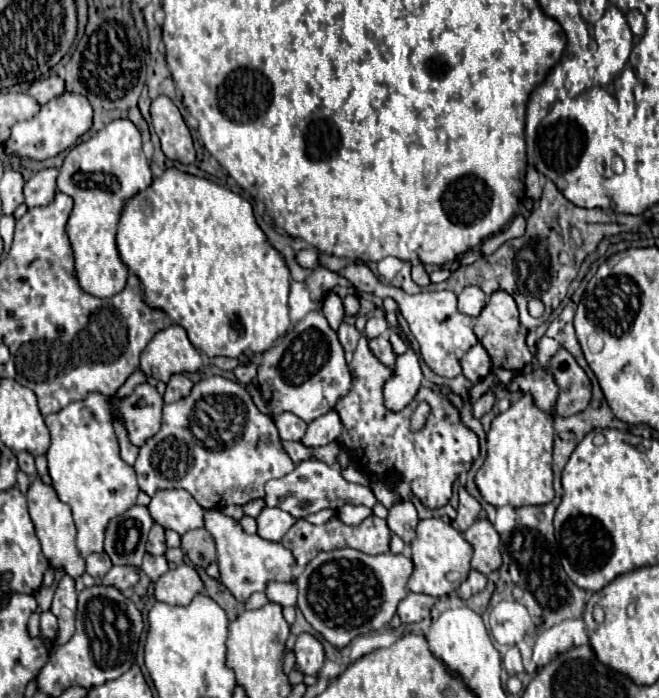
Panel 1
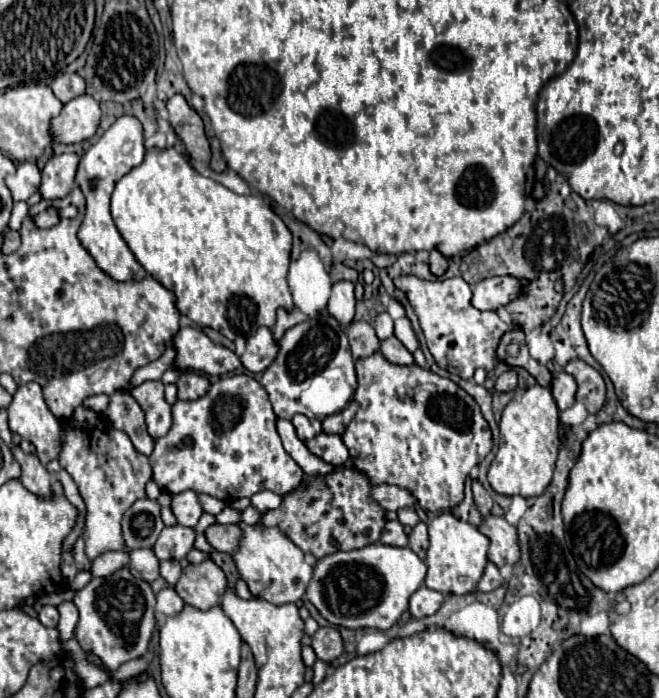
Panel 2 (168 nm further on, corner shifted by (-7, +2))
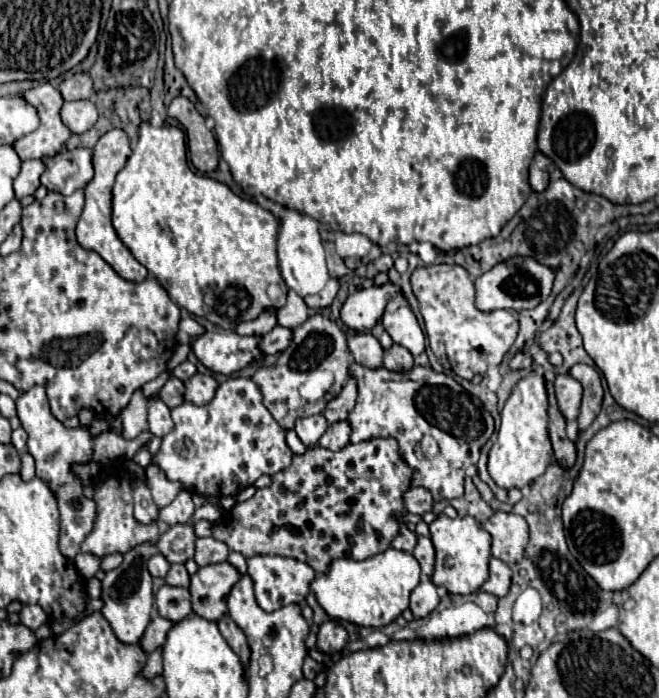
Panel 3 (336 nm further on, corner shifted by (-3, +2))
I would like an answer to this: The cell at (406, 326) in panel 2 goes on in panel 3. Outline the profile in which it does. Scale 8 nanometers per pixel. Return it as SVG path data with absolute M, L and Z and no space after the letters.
M399 307L393 313L383 315L383 327L391 335L391 339L409 349L411 355L419 355L425 351L425 335L417 323L417 317L413 315L411 307Z

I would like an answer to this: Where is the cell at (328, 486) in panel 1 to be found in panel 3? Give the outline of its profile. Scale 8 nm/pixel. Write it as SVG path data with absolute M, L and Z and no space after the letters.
M415 487L415 489L409 489L405 493L405 505L407 505L409 513L423 515L423 513L433 509L433 499L425 487Z

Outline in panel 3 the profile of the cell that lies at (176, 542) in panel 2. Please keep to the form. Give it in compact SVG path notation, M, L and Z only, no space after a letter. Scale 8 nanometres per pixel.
M181 523L181 525L173 525L157 541L157 547L169 563L185 563L195 555L195 539L197 537L193 533L193 527Z

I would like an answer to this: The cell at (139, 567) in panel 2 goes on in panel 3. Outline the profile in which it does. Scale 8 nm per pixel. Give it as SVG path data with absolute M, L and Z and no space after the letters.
M155 555L149 559L149 573L153 577L165 577L169 567L171 567L171 563L167 563L167 559L163 559L163 555Z

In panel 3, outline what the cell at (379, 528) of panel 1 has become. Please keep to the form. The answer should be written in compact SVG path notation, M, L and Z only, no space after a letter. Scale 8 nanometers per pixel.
M401 525L401 531L399 535L393 539L393 547L399 549L399 551L413 551L415 549L415 539L417 539L417 533L409 531L407 525Z

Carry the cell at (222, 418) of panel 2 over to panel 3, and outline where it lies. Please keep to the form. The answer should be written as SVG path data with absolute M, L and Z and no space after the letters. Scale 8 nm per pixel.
M231 377L219 385L211 403L203 407L183 403L171 409L171 417L175 421L175 429L163 437L163 445L159 453L153 457L153 463L157 463L165 471L169 481L177 481L185 489L191 489L199 495L207 497L237 495L247 485L253 485L255 479L259 479L261 475L275 475L277 471L285 469L291 463L293 451L285 443L285 429L281 429L275 423L273 415L261 401L259 387L251 379Z

